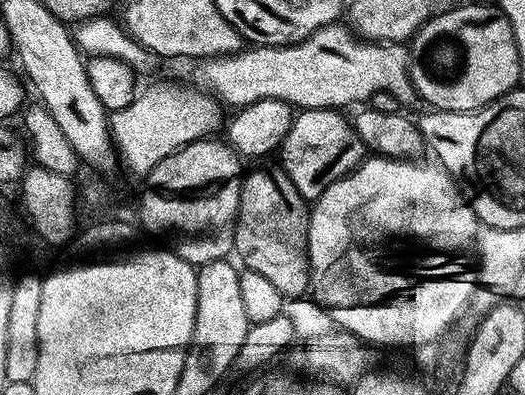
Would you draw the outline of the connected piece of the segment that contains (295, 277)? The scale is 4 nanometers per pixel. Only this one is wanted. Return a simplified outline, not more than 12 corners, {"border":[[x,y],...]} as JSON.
{"border":[[247,170],[233,254],[287,300],[310,291],[307,200]]}

